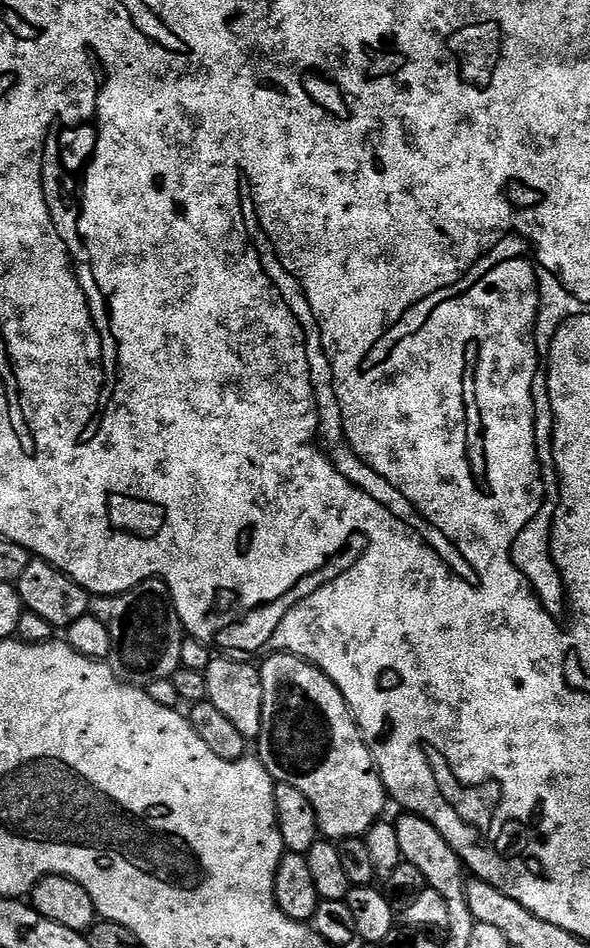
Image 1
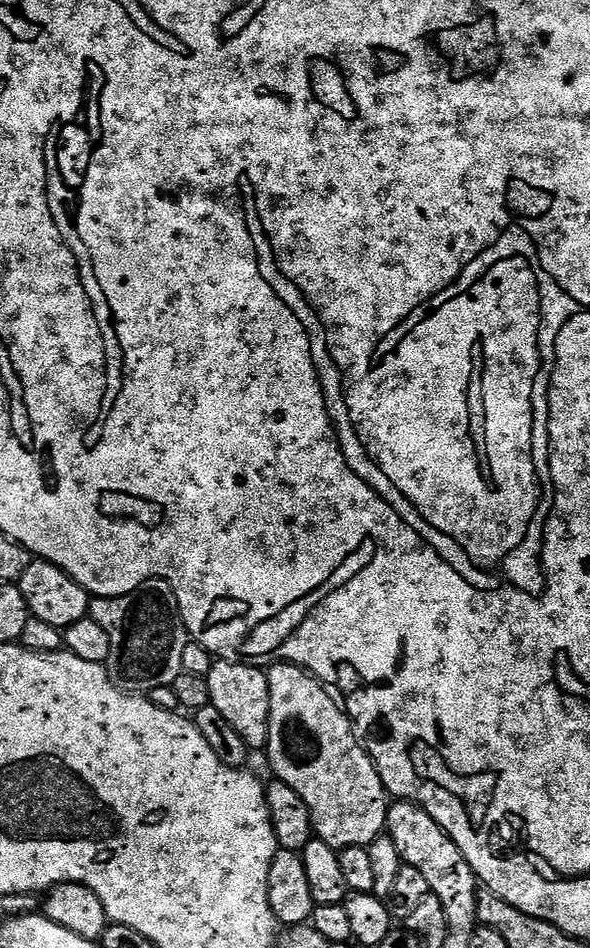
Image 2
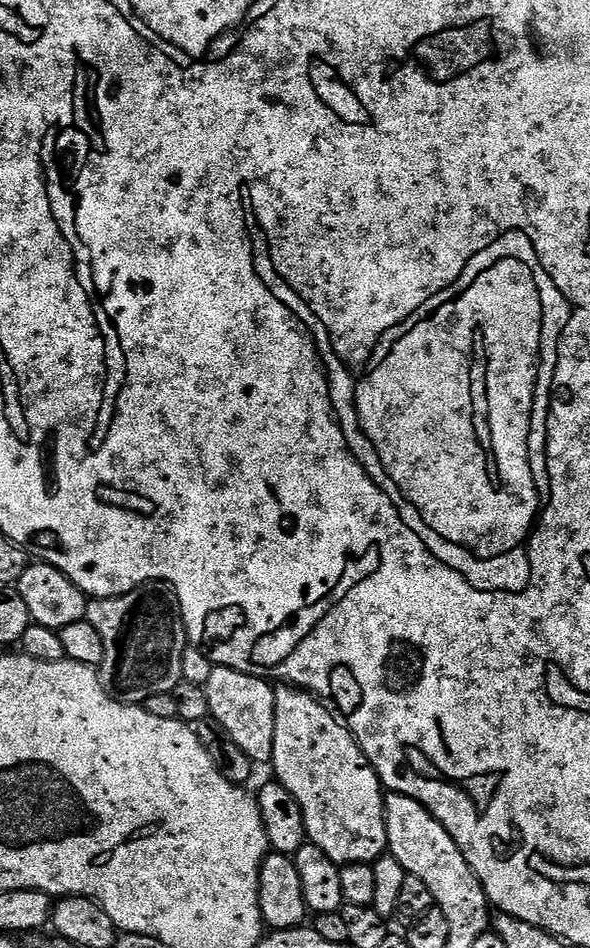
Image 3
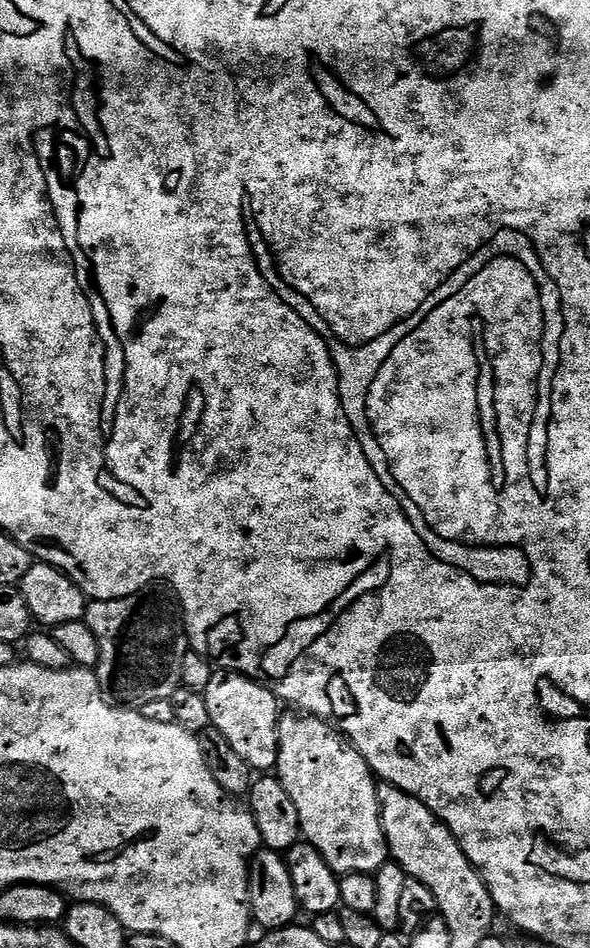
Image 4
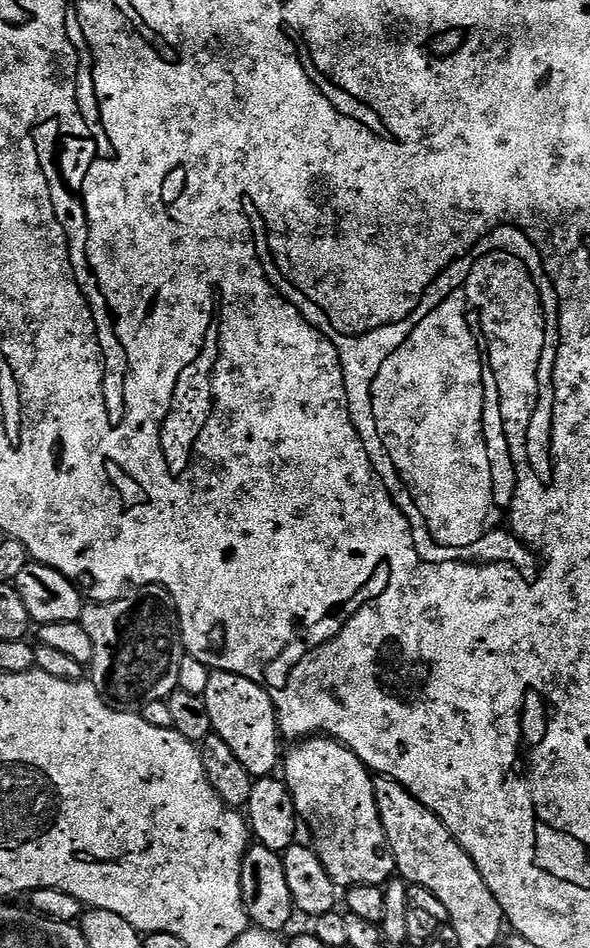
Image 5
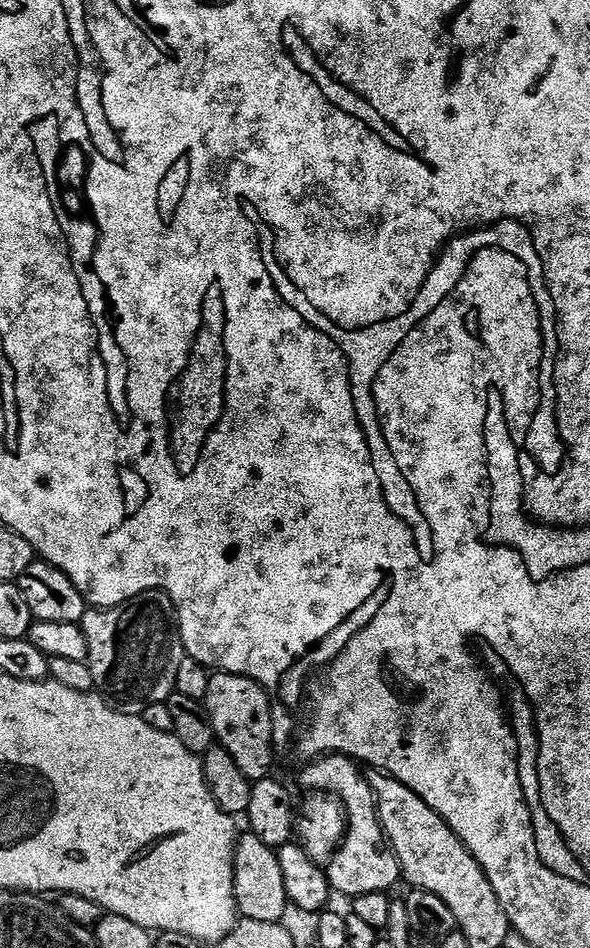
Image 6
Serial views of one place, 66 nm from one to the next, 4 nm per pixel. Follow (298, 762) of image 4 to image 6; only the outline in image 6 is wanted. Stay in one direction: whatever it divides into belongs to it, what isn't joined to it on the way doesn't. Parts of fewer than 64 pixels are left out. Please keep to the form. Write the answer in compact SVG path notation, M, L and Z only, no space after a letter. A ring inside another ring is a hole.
M339 754L319 757L305 765L300 776L300 784L313 793L331 793L343 804L347 817L347 831L339 848L327 861L326 871L333 893L340 892L345 898L362 894L391 893L396 883L401 883L400 860L392 851L384 828L380 825L380 814L376 795L367 775L357 761Z

